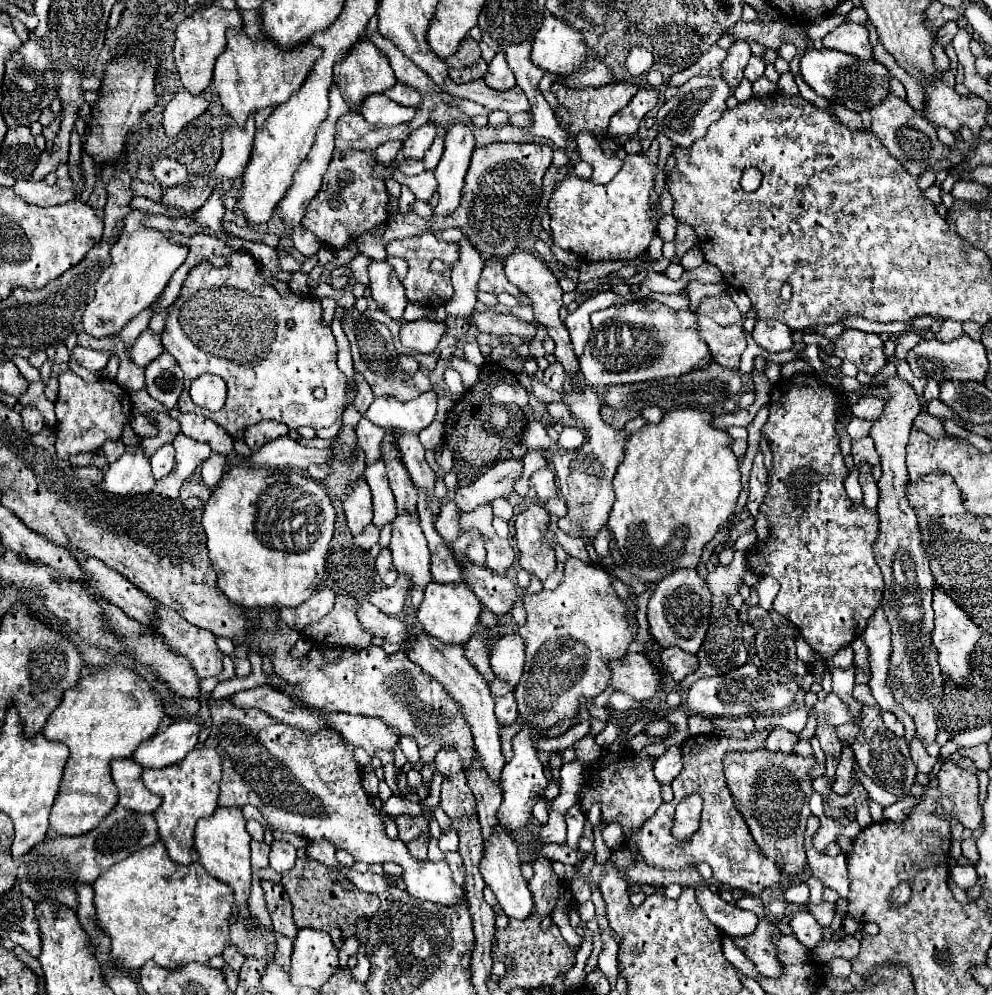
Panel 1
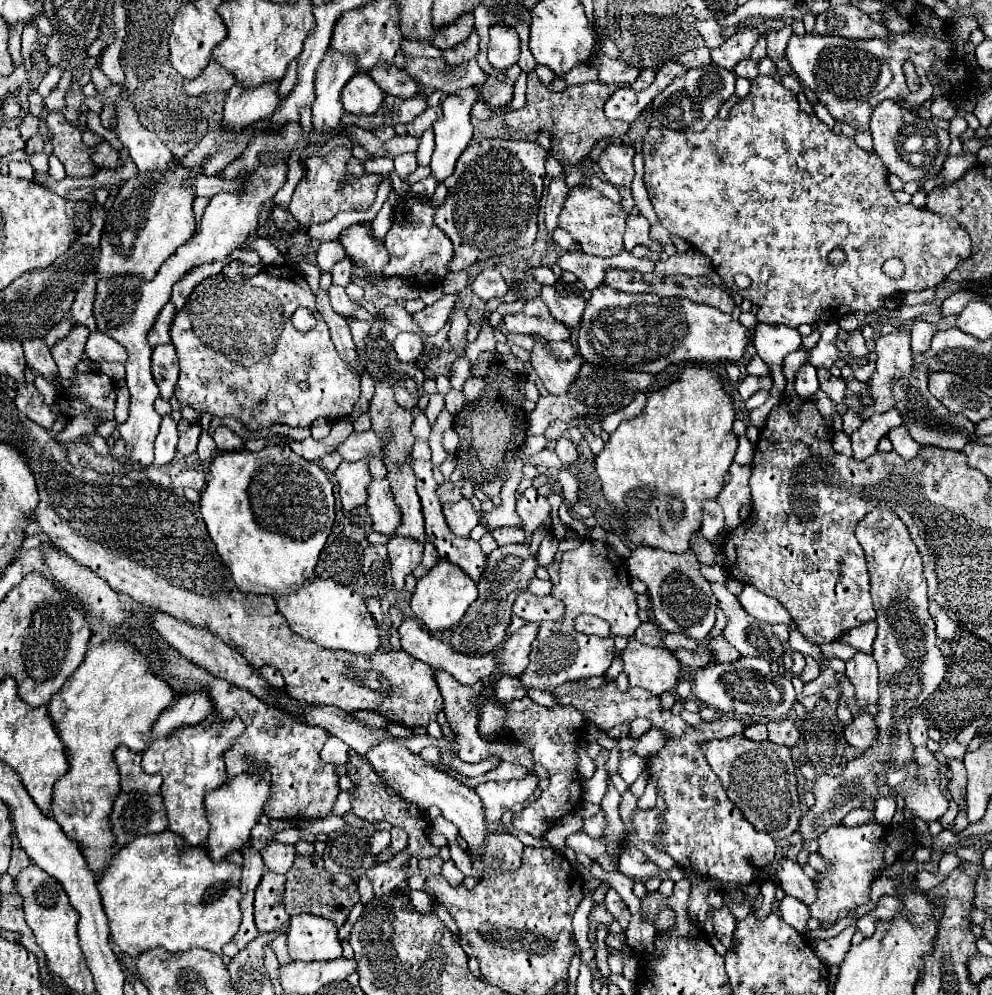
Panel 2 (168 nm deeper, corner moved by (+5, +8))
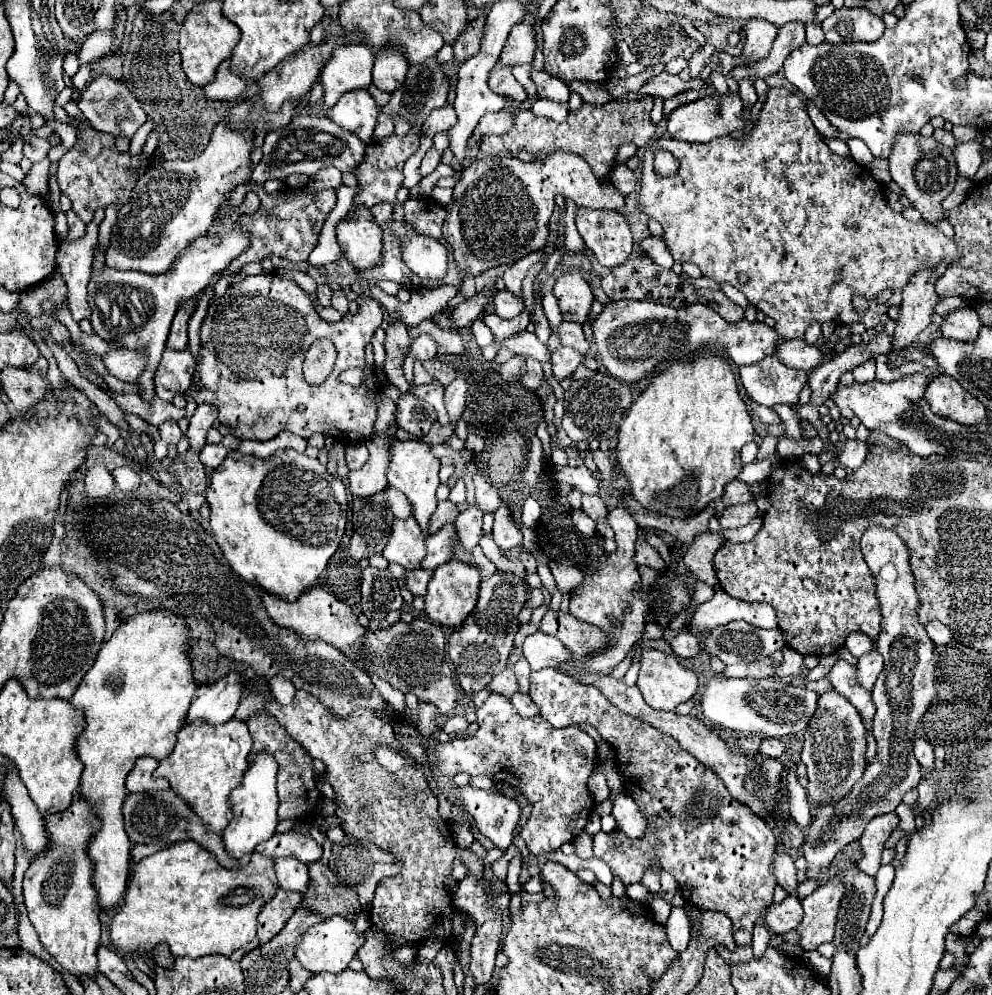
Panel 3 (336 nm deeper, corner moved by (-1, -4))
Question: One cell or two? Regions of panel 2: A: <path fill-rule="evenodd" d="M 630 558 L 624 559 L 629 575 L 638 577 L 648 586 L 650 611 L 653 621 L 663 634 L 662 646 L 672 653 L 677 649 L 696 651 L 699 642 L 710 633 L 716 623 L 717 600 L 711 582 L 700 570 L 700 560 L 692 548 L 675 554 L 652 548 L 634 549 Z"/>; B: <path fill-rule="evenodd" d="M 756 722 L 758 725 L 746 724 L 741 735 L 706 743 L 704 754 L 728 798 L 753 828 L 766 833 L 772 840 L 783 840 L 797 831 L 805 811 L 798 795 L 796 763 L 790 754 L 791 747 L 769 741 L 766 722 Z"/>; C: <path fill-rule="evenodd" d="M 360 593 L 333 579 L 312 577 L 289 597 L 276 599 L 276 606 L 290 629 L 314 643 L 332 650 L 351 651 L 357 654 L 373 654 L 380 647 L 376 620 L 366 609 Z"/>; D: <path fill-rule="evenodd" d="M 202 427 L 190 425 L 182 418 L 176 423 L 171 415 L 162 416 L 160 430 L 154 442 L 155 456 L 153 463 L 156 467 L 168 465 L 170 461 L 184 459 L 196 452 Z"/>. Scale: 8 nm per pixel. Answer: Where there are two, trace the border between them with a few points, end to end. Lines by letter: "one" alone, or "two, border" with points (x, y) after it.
A: two, border (663, 635), (671, 631), (681, 631), (698, 642)
B: two, border (743, 733), (751, 740), (767, 740)
C: one
D: two, border (177, 423), (178, 439), (173, 458)

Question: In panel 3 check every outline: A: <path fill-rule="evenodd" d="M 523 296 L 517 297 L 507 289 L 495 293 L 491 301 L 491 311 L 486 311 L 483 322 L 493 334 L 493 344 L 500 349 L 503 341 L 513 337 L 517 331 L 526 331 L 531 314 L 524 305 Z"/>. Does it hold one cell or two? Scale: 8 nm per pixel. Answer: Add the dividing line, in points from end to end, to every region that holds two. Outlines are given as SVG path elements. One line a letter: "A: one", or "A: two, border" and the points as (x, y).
A: two, border (524, 305), (518, 315), (508, 319), (500, 317), (491, 310)

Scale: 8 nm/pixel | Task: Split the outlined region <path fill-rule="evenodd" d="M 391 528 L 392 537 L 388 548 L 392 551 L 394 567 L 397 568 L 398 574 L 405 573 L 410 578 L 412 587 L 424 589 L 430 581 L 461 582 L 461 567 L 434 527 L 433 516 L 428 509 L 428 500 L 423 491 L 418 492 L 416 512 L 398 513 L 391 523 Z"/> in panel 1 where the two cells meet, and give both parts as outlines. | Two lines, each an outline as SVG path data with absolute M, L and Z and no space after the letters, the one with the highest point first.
M423 491L418 492L416 513L430 552L431 581L434 583L461 582L463 579L461 567L434 527L433 516L428 509L428 500Z
M398 513L391 523L392 537L388 548L392 551L398 574L405 573L412 587L424 589L431 581L430 552L420 527L418 514Z

